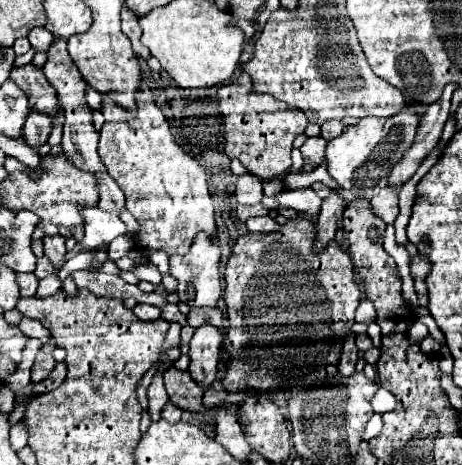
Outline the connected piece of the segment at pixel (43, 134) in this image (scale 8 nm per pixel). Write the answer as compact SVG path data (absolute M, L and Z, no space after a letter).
M29 113L25 127L23 127L23 139L29 147L37 149L39 145L47 143L51 135L51 117L47 115L37 115L37 113Z

